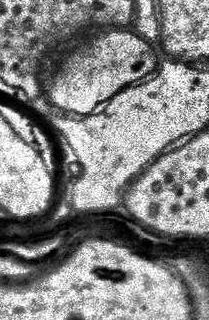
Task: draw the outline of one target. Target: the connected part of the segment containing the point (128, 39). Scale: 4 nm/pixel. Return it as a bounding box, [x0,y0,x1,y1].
[47,28,157,118]

